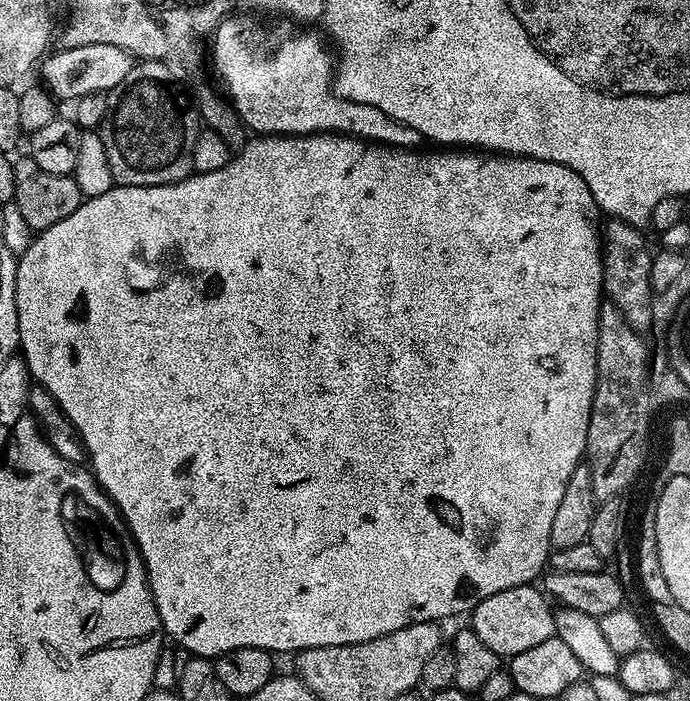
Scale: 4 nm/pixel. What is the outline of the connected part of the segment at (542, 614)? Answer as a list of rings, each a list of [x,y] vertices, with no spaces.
[[[523,584],[510,590],[498,590],[498,594],[490,594],[490,598],[472,609],[470,630],[478,634],[483,645],[494,650],[494,654],[501,658],[517,656],[522,654],[522,650],[530,650],[530,646],[538,646],[538,642],[546,642],[556,635],[558,621],[548,609],[549,601],[545,593],[541,589],[540,592],[532,584]]]

